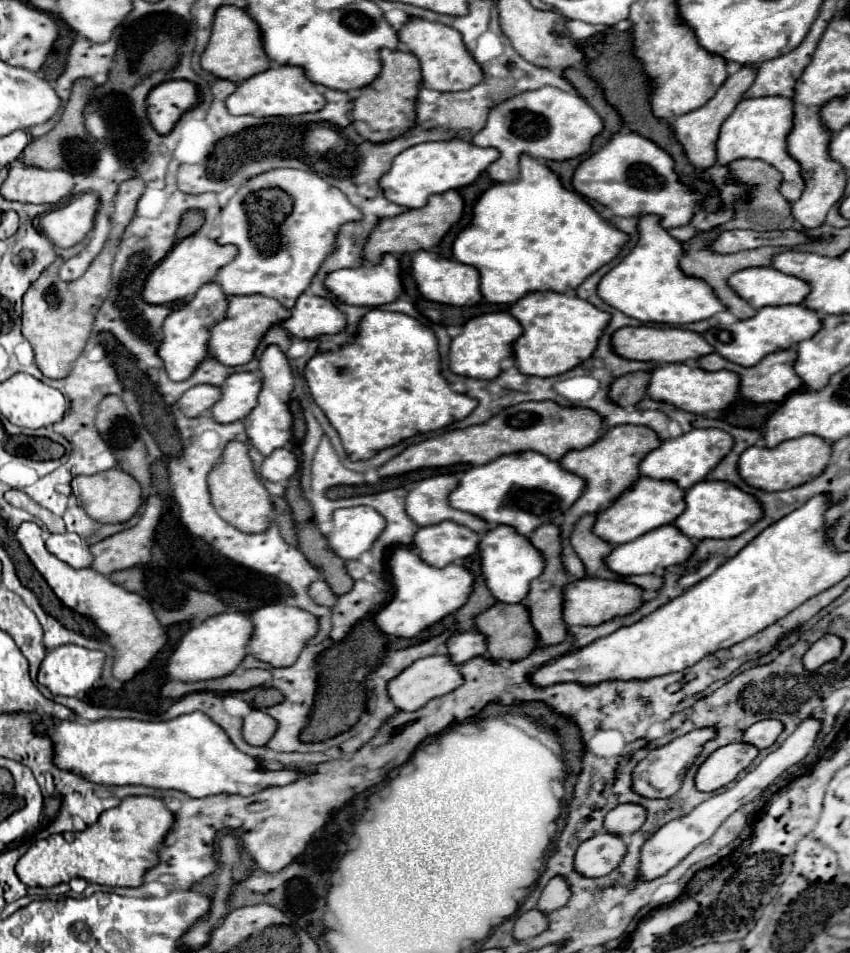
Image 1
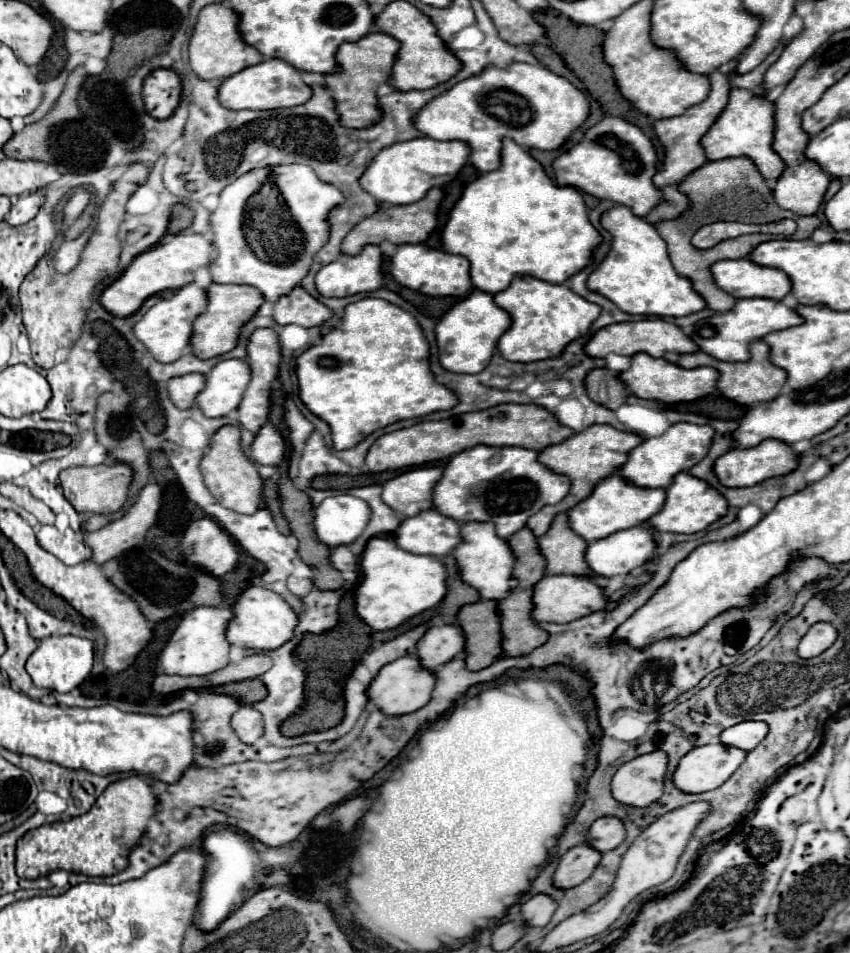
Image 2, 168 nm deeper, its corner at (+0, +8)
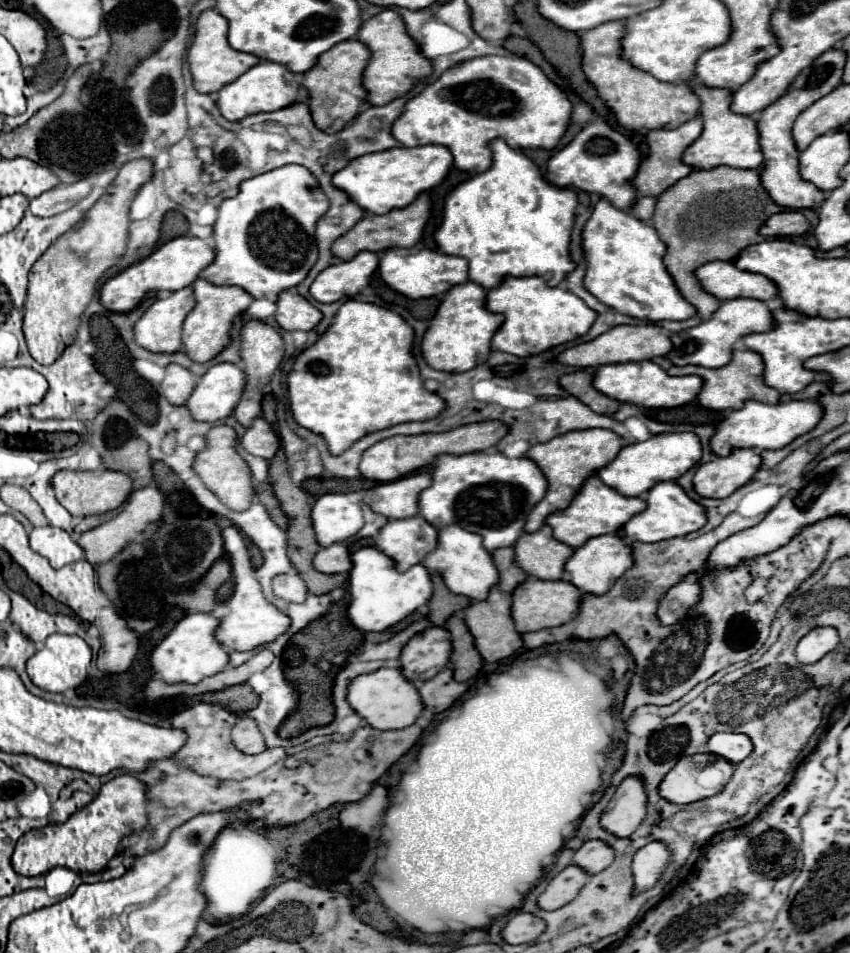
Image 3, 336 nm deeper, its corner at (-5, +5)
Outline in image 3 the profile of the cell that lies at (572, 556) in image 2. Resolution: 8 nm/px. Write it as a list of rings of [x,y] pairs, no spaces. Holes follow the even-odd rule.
[[[548,525],[534,533],[522,533],[514,545],[514,563],[536,579],[560,579],[572,547],[556,541]]]

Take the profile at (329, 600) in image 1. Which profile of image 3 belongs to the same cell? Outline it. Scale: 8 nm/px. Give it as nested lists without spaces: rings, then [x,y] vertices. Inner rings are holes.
[[[290,571],[286,575],[276,575],[272,579],[272,589],[276,597],[288,603],[300,603],[308,595],[308,589],[304,587],[304,581],[300,579],[300,575],[296,575],[296,571]]]

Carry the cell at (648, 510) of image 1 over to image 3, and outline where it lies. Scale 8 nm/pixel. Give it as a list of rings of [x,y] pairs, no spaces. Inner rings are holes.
[[[592,475],[582,483],[580,491],[574,495],[572,503],[566,509],[560,509],[560,511],[554,511],[552,515],[548,515],[546,525],[552,527],[554,539],[576,549],[576,547],[582,547],[590,537],[616,533],[624,523],[628,523],[628,519],[632,519],[632,515],[636,515],[640,511],[644,511],[644,499],[624,497],[618,491],[614,491],[612,487],[604,485],[598,475]]]

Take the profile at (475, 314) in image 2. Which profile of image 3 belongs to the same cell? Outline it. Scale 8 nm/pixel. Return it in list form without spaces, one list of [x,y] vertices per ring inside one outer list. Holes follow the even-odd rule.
[[[472,281],[460,283],[452,287],[452,291],[446,291],[422,339],[422,357],[432,369],[460,373],[476,365],[482,365],[488,359],[492,351],[490,349],[492,335],[496,333],[504,317],[486,311],[484,297],[486,291]]]

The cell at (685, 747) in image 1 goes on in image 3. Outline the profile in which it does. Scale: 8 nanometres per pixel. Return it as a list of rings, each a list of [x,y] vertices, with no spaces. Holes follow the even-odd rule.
[[[626,777],[600,817],[600,825],[616,837],[632,835],[646,815],[646,793],[640,777]]]

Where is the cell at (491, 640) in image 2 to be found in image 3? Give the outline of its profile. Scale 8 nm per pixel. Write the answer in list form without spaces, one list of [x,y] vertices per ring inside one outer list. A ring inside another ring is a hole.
[[[450,617],[444,623],[444,629],[450,631],[450,639],[452,639],[452,655],[450,655],[450,663],[454,665],[454,679],[456,681],[470,681],[472,677],[476,677],[476,673],[482,667],[482,659],[480,653],[474,647],[472,635],[468,633],[466,625],[462,619],[458,617]]]

